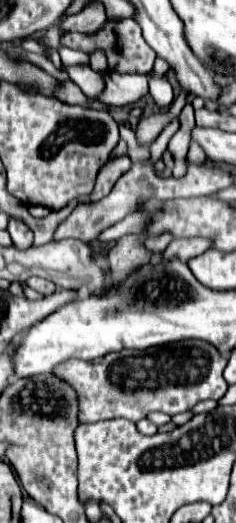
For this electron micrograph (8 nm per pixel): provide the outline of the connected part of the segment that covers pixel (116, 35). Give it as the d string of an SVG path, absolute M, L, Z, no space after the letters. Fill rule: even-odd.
M125 19L107 21L107 25L93 37L81 35L77 49L87 53L103 49L107 53L109 71L117 73L149 73L157 57L141 37L139 25L131 21L131 31L127 31Z

